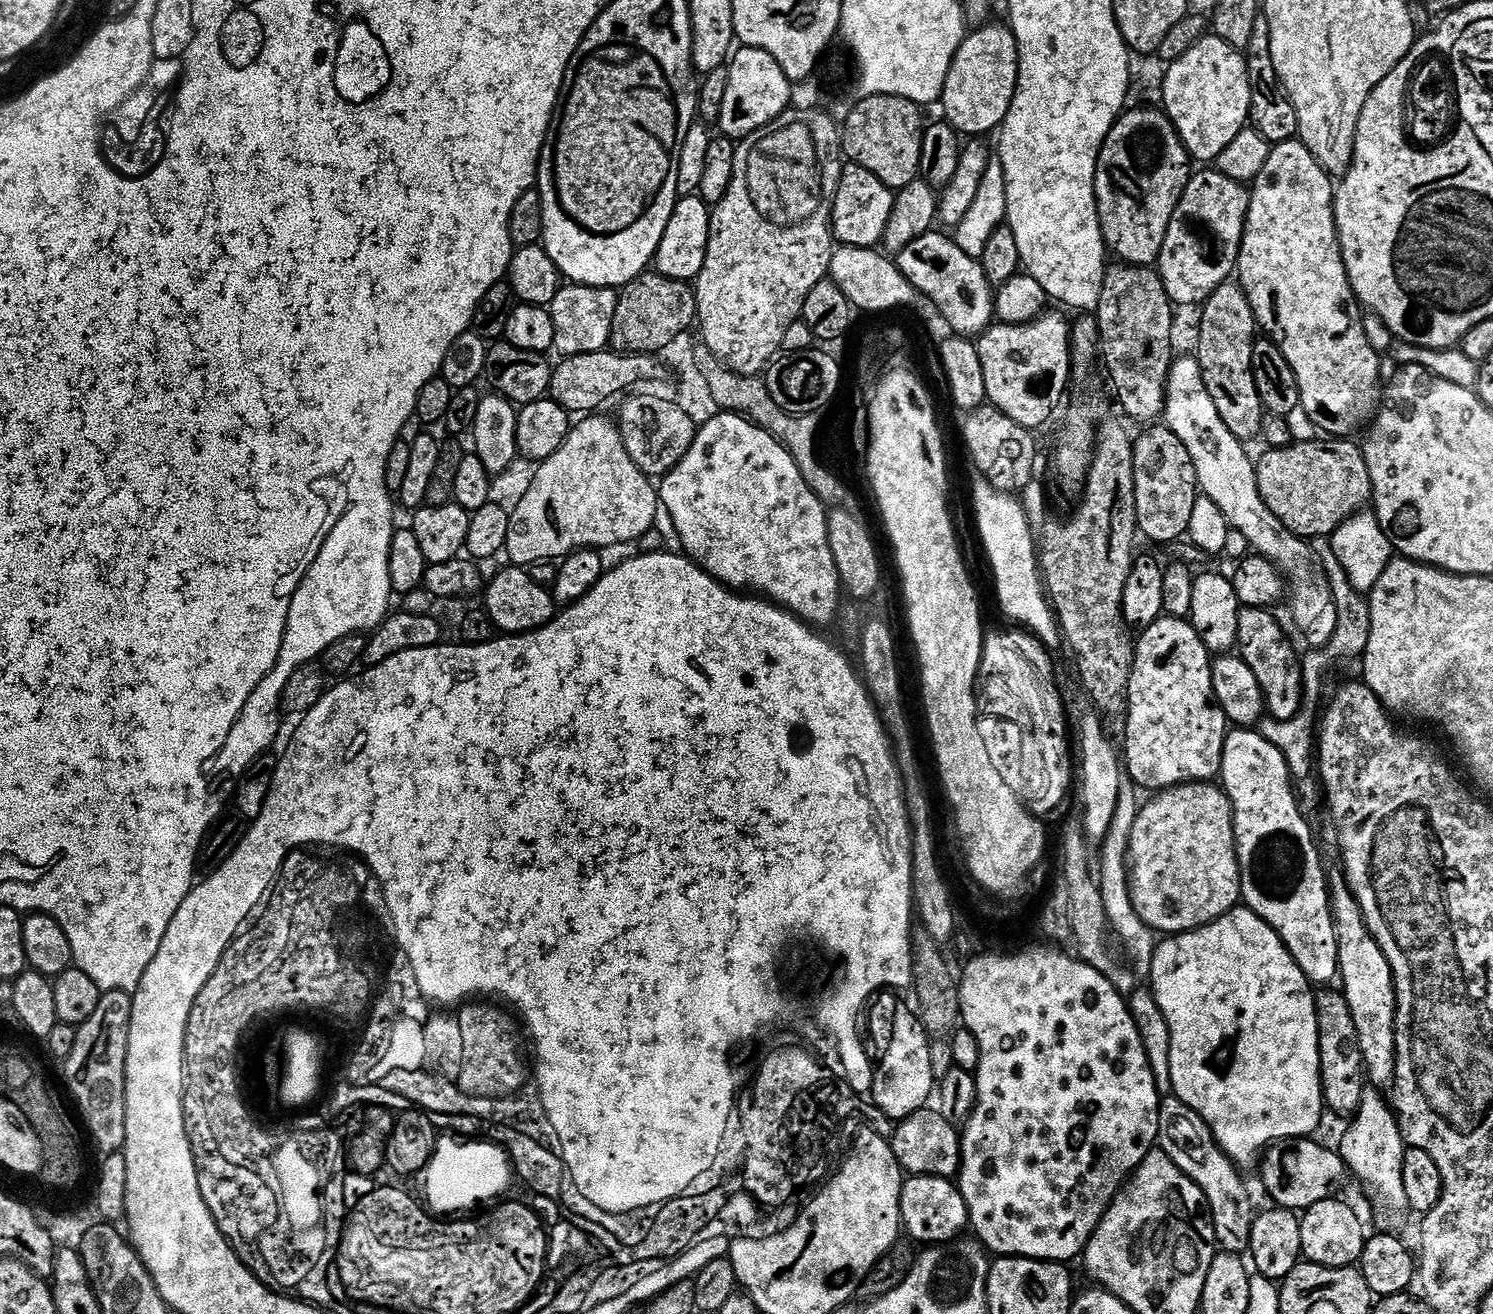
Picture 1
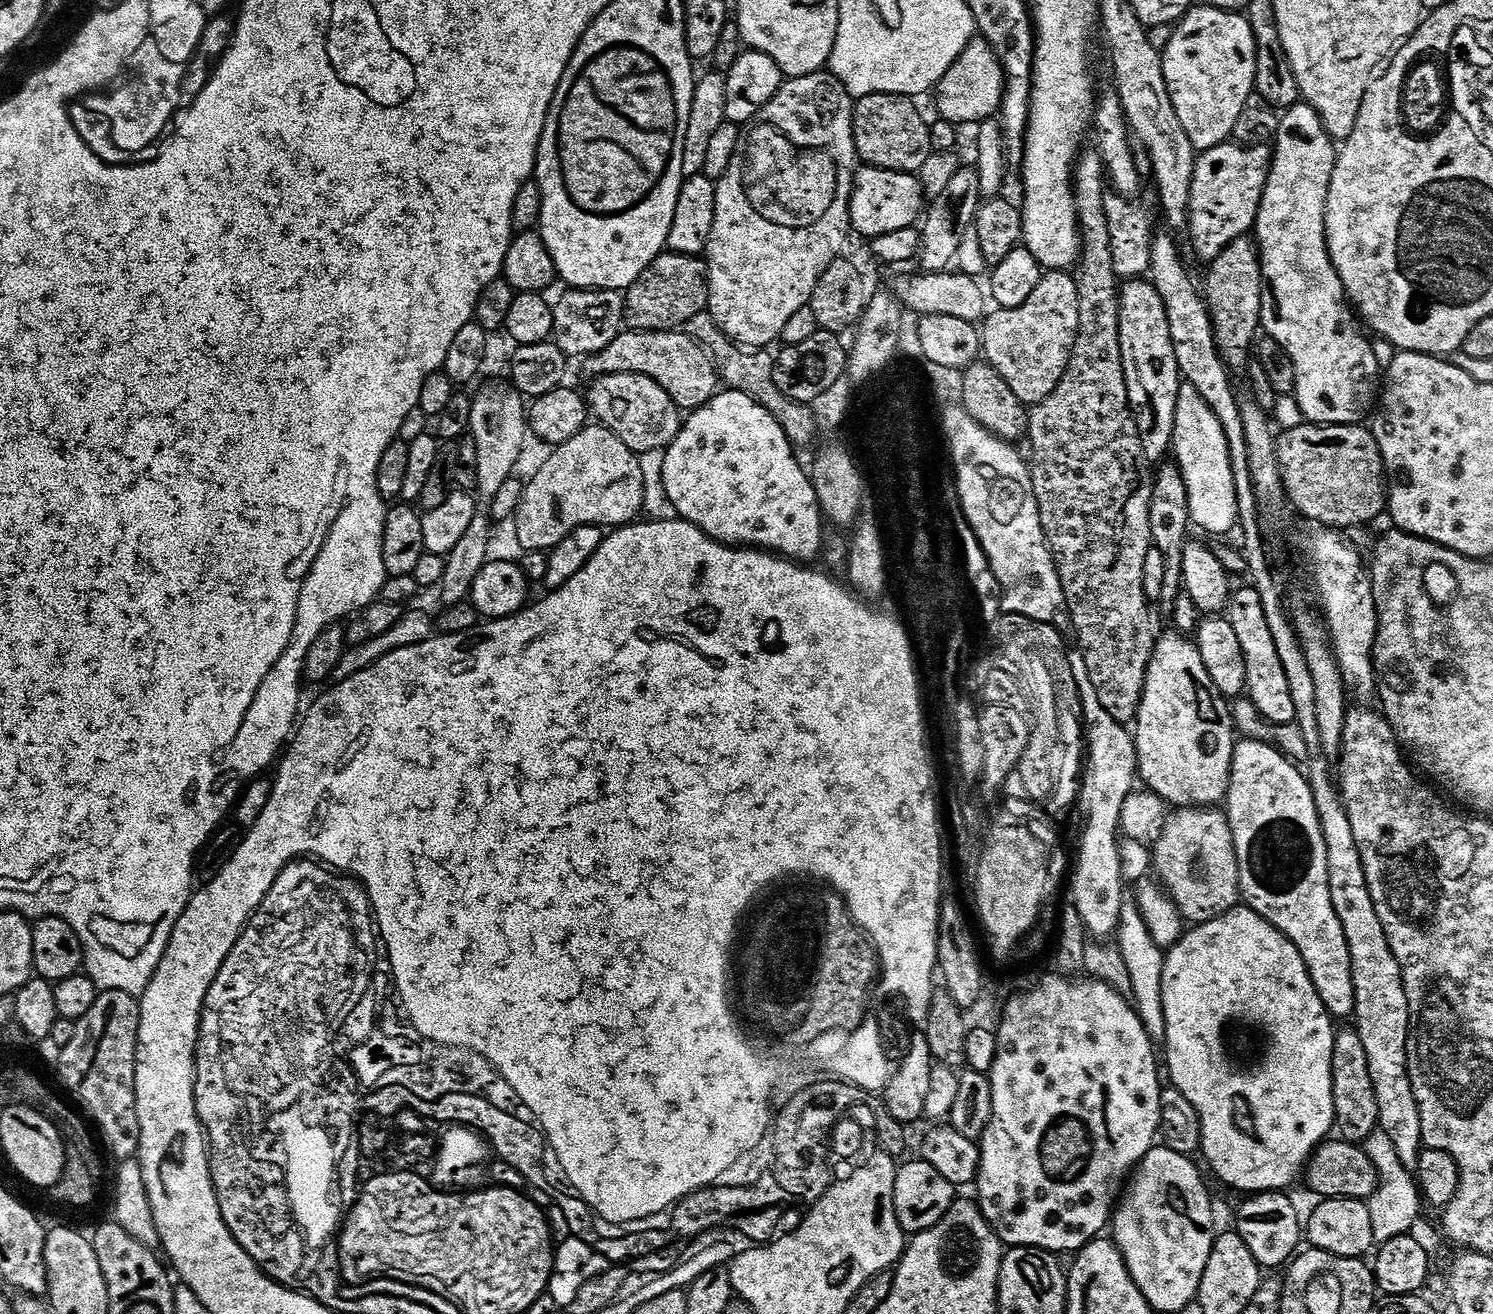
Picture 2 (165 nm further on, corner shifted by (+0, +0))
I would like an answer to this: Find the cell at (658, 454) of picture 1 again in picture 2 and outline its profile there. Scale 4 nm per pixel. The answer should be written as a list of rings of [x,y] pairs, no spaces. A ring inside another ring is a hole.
[[[614,374],[610,377],[612,398],[596,398],[590,408],[595,418],[606,428],[612,424],[612,418],[620,416],[617,439],[633,455],[646,454],[654,447],[667,449],[682,427],[681,413],[672,406],[663,406],[664,391],[656,383],[651,383],[645,376]]]

